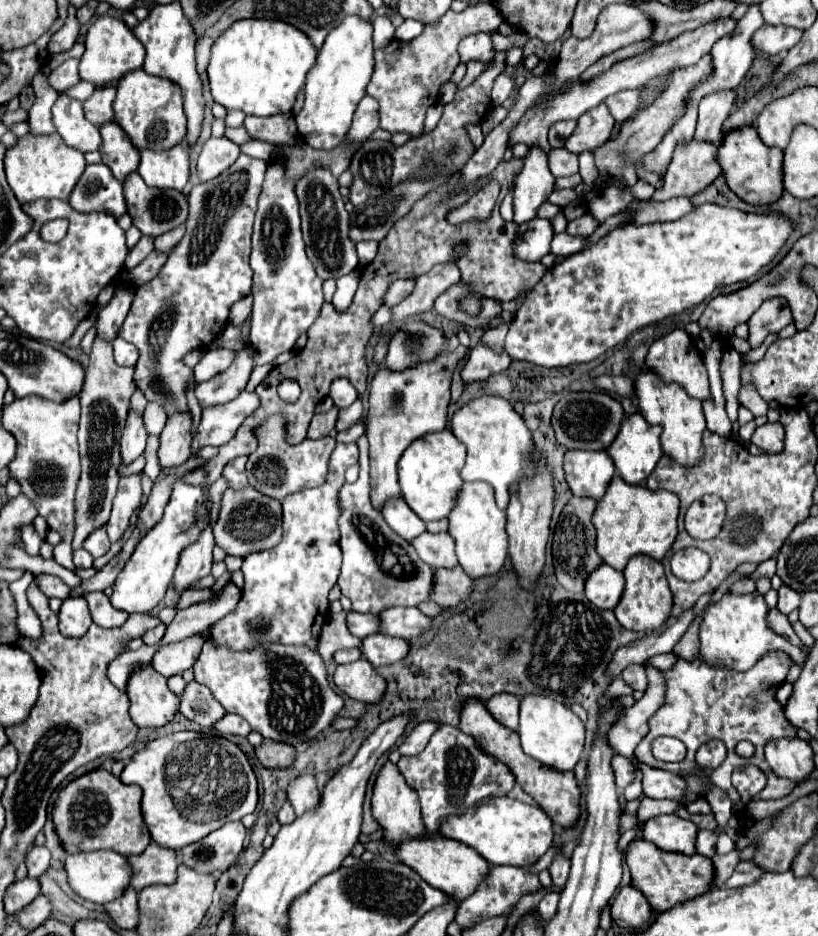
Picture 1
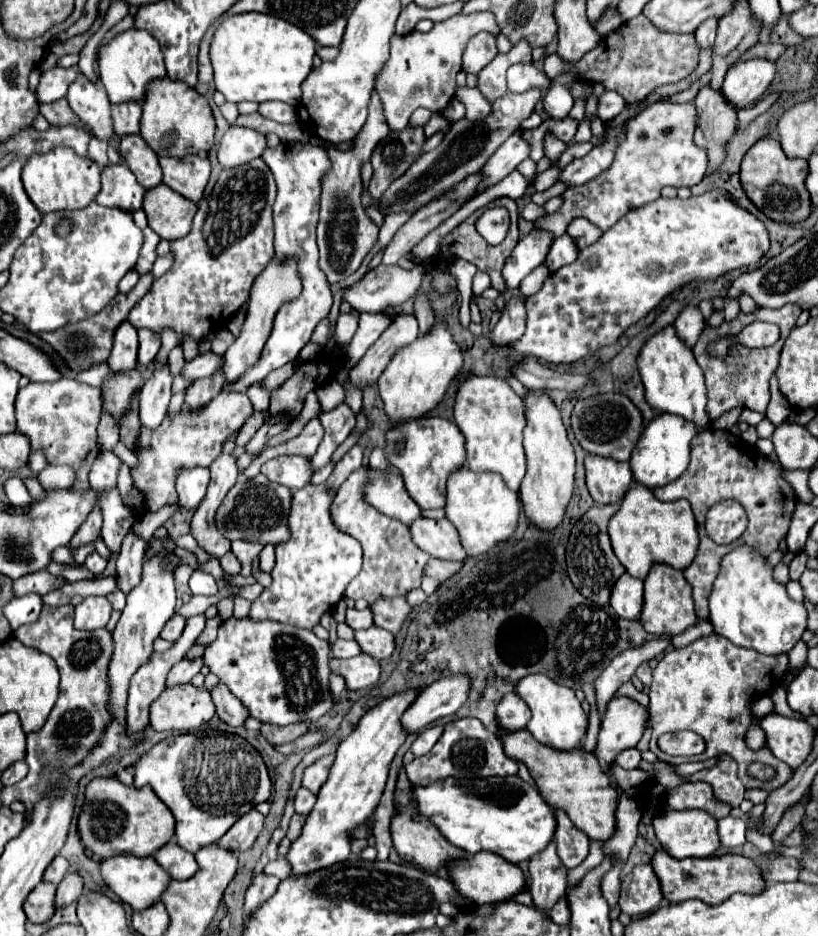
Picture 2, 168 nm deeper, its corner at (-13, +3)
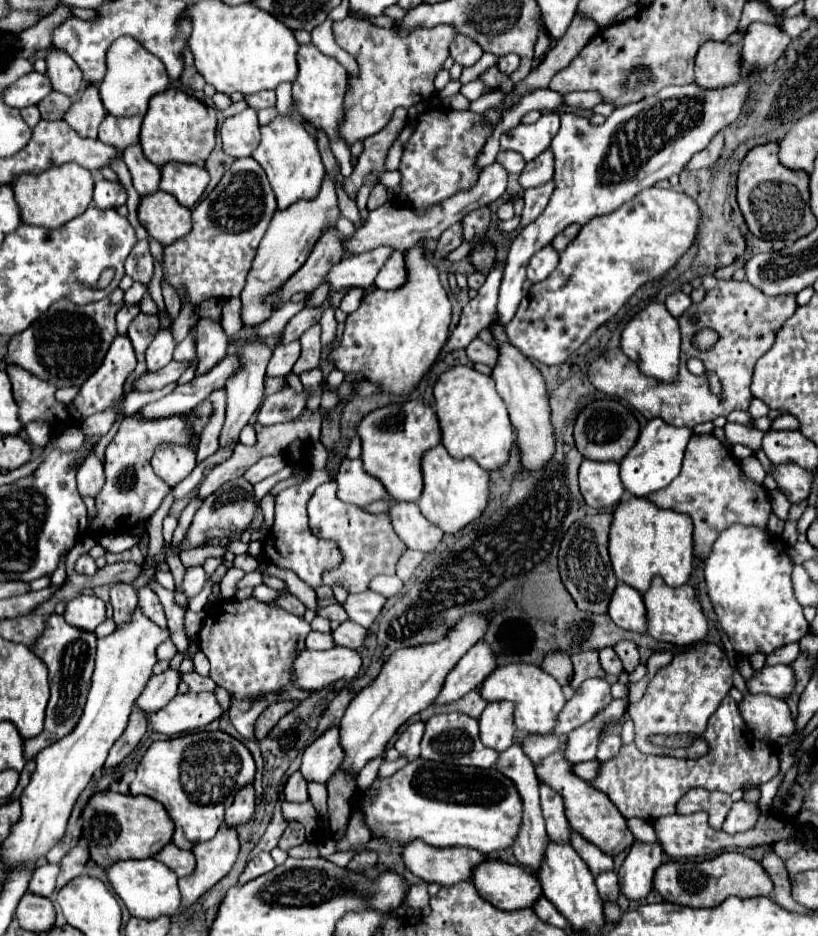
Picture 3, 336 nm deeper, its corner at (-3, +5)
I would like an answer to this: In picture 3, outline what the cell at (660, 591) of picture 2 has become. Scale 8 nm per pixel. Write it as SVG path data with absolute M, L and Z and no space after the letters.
M655 577L649 591L643 593L643 601L647 607L647 627L649 635L657 641L667 641L673 645L693 645L699 641L705 641L709 625L707 617L703 615L703 609L695 597L695 589L691 585L685 587L669 587L661 577Z

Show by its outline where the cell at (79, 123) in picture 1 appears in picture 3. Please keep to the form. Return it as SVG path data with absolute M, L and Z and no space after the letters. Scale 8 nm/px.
M53 47L49 49L45 61L47 61L47 77L53 89L69 97L75 97L83 83L83 73L77 67L77 63L69 55L65 55L65 51Z

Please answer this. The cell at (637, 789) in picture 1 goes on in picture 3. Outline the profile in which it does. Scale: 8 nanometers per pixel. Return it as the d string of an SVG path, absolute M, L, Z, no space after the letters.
M571 829L571 844L576 851L579 851L581 859L589 865L589 869L597 875L599 871L613 869L613 857L605 855L599 847L589 843L581 835Z

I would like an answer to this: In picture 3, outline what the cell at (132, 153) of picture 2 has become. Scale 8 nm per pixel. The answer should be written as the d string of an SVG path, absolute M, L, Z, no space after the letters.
M131 145L123 151L123 161L129 167L129 173L133 177L133 187L139 191L139 195L151 195L159 191L161 181L161 169L153 165L149 159L145 159L139 145Z

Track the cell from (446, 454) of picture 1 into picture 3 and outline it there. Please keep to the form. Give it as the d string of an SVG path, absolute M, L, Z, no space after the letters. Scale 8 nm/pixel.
M415 399L391 403L367 413L357 425L357 435L361 437L361 461L365 473L375 475L393 499L417 501L423 491L421 457L427 449L441 443L441 429L435 411Z

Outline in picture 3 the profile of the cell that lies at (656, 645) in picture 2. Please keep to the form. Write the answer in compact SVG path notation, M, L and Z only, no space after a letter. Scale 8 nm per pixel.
M601 677L585 679L581 687L575 691L569 703L561 709L561 715L557 717L557 731L555 735L567 735L581 723L587 723L597 715L597 711L605 709L611 703L611 691L609 683Z

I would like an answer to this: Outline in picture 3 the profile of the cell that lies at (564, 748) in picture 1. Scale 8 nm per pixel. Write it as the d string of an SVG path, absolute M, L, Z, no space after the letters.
M509 663L505 667L497 667L481 681L479 691L481 691L481 697L489 703L491 701L515 703L513 719L517 729L523 733L537 733L537 735L551 733L555 727L555 719L565 705L561 685L549 673L545 673L539 665L533 665L533 663Z

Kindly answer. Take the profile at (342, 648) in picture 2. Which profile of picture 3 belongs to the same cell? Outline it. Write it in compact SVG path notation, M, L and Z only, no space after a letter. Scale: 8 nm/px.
M311 631L311 633L307 635L305 647L307 647L307 649L331 649L331 647L335 647L335 643L333 643L331 633L317 633L317 631Z

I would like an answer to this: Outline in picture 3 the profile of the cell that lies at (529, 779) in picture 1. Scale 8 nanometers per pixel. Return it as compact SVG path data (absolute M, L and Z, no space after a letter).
M529 735L523 743L525 753L531 757L537 777L541 783L553 787L563 799L565 799L565 815L569 819L569 825L583 835L583 839L587 839L589 843L597 845L603 853L615 857L621 851L625 851L627 847L631 847L631 843L635 841L633 833L627 829L627 821L623 819L623 815L617 811L617 807L613 807L611 799L593 789L589 783L585 783L583 779L579 779L573 771L569 761L563 757L565 751L565 735Z

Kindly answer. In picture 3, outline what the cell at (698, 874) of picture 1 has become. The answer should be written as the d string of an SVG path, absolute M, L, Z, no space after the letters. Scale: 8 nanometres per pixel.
M723 853L715 859L693 861L679 859L663 863L653 879L653 887L663 895L665 901L687 905L687 907L719 907L727 897L769 897L773 891L773 881L761 863L741 855L741 853Z

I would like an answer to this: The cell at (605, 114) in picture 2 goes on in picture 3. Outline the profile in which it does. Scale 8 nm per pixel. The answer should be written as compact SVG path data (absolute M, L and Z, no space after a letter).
M587 91L587 93L565 93L563 95L563 103L569 107L579 107L579 109L591 109L597 103L601 103L601 95L595 91Z

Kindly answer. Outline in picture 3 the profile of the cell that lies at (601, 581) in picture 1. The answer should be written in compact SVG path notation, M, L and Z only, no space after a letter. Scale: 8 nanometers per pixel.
M619 583L613 593L613 599L609 603L609 617L621 629L647 633L647 609L643 605L643 597L625 583Z

